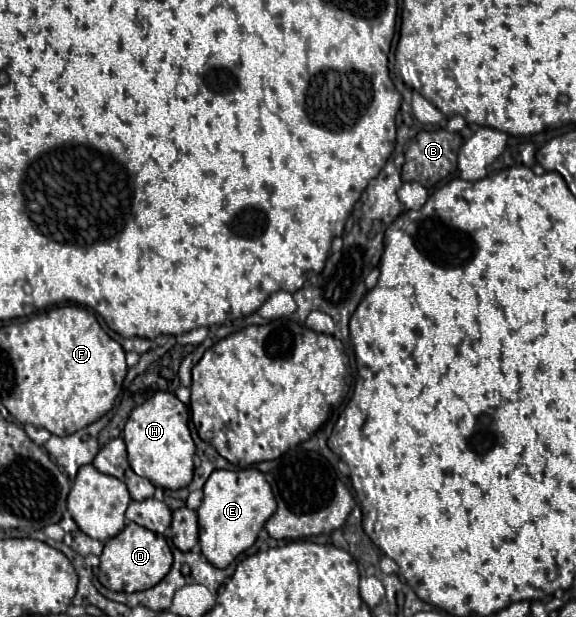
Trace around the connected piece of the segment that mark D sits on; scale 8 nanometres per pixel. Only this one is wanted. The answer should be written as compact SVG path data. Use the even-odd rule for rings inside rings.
M129 523L119 535L109 539L105 543L105 549L101 553L101 585L105 585L111 591L145 591L155 587L171 569L173 555L163 535L151 533L149 529L143 529L141 525Z

